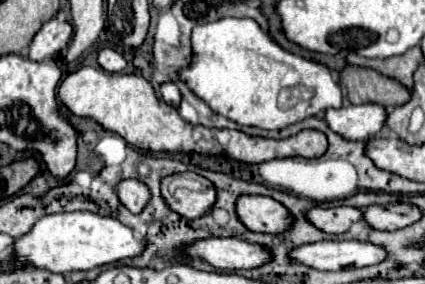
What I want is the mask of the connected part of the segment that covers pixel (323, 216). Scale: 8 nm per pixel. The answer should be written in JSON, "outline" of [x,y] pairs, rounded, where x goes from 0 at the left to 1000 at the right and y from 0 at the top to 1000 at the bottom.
{"outline":[[[734,729],[715,750],[715,764],[748,799],[762,820],[781,820],[781,827],[800,827],[809,813],[824,806],[828,785],[852,778],[852,743],[838,729],[776,729],[776,736],[758,736],[758,729]]]}

